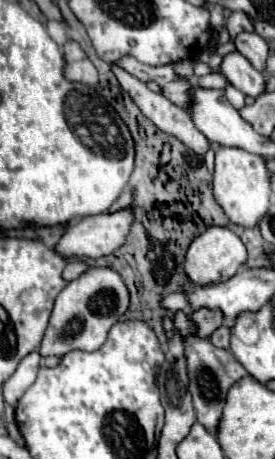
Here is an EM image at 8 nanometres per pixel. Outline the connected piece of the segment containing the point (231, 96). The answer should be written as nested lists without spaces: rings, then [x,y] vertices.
[[[230,83],[227,84],[225,92],[227,92],[227,100],[233,104],[233,108],[241,110],[245,106],[245,94],[243,92],[239,92],[237,88],[233,88]]]

